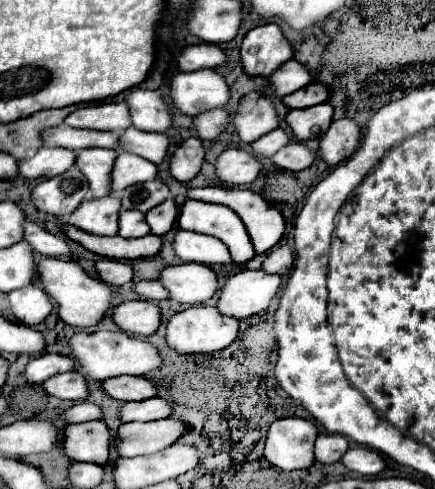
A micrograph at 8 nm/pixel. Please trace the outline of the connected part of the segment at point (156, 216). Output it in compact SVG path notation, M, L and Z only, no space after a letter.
M172 197L154 207L150 213L146 213L146 221L154 235L166 235L174 227L176 219L178 219L178 207Z

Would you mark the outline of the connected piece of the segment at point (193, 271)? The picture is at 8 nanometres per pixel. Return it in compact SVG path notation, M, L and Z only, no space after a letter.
M200 263L172 265L162 271L160 283L168 289L170 299L184 305L200 305L218 291L216 273Z

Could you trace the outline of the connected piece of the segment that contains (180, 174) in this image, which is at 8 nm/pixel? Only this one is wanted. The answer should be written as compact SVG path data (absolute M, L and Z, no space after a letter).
M190 137L172 155L170 173L174 175L174 179L188 183L190 179L194 179L200 173L200 169L204 165L204 157L206 157L206 149L204 149L202 141L198 137Z

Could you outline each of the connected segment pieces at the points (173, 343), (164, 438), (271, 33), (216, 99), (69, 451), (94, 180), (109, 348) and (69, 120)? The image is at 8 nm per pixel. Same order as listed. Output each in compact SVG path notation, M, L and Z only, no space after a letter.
M190 307L176 313L166 327L166 341L178 353L214 353L228 347L240 329L240 321L228 315L222 315L216 307Z
M166 417L156 421L134 421L124 423L118 431L118 455L120 457L138 457L154 455L176 443L182 433L186 433L186 423L182 419Z
M266 23L246 33L240 55L244 71L248 75L268 77L282 63L294 57L294 49L276 23Z
M214 69L178 73L170 79L170 87L174 105L192 117L214 107L226 107L230 101L230 87Z
M86 421L66 427L64 453L72 461L88 461L106 465L110 459L112 435L104 421Z
M82 149L82 151L78 151L76 167L88 179L94 199L114 195L114 191L110 187L110 171L114 167L116 157L118 157L118 153L112 149Z
M124 331L76 333L70 339L70 349L72 349L72 357L82 365L84 375L96 381L104 381L118 375L146 375L148 371L154 371L162 365L162 357L152 343L140 337L132 337Z
M100 103L76 109L64 121L70 127L100 129L100 131L124 131L130 123L130 109L126 103Z

